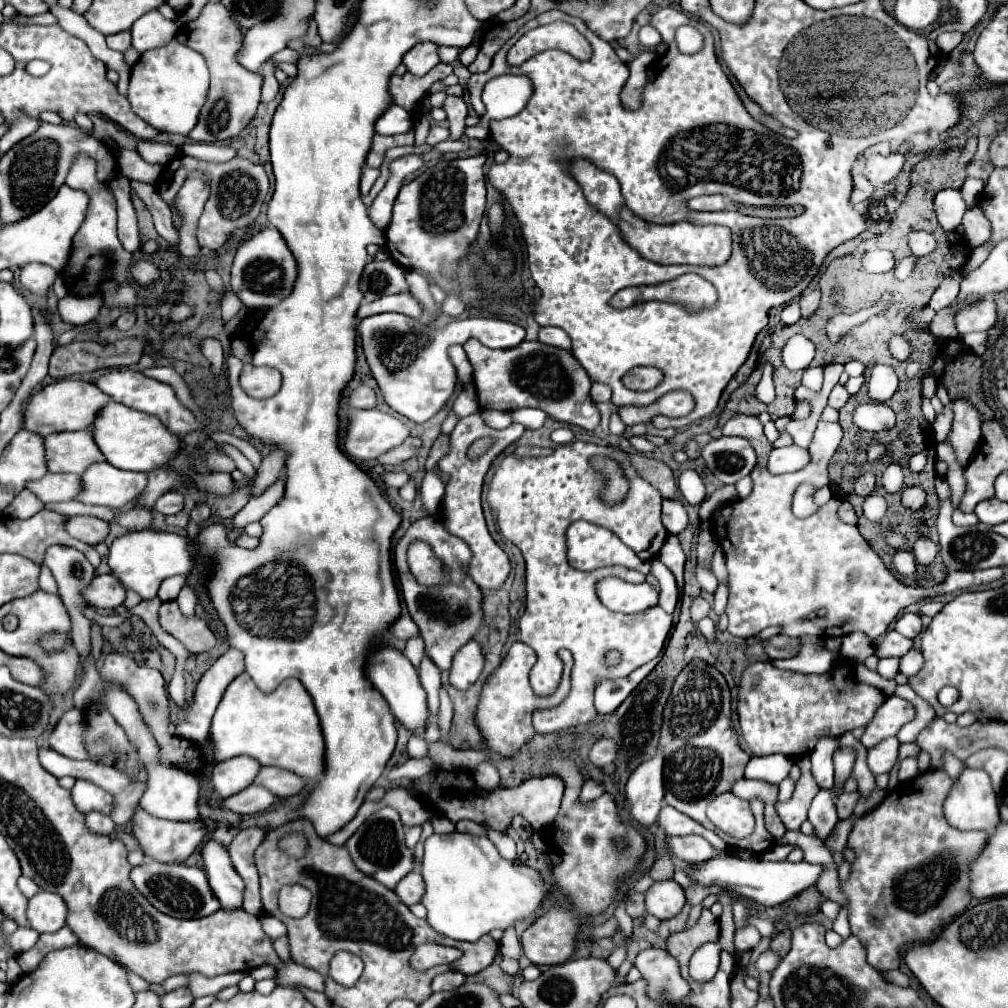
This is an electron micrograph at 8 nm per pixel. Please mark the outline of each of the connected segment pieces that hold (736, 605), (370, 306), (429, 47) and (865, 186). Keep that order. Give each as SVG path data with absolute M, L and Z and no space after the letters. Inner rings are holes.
M737 415L731 421L725 423L723 435L739 436L747 439L753 449L757 451L757 465L751 473L753 477L753 491L749 497L725 503L719 511L719 515L713 519L713 533L717 537L719 547L725 553L727 569L729 569L729 603L727 603L727 617L729 617L729 633L741 639L749 639L759 635L765 627L771 625L781 625L785 635L791 637L801 637L801 635L813 635L819 639L829 639L829 637L845 637L847 633L861 631L869 635L871 639L877 639L883 635L889 627L889 623L897 617L897 613L911 603L917 603L925 597L935 597L935 595L947 595L953 591L969 589L975 585L991 583L1003 577L1003 567L993 567L993 569L983 569L983 571L951 571L947 577L933 585L933 587L907 587L903 585L881 561L881 557L871 549L871 545L861 537L859 529L855 525L847 525L837 517L839 509L839 499L832 498L815 515L809 519L799 519L791 511L791 497L795 487L801 483L812 483L820 489L829 483L828 465L833 457L833 453L839 447L839 441L843 437L841 425L839 423L827 423L819 421L813 441L809 445L809 463L801 471L793 473L781 473L781 475L771 475L767 471L767 459L771 453L771 443L767 441L763 433L763 425L757 417L747 417L747 415ZM825 607L827 615L817 617L815 609Z
M401 291L399 295L389 295L389 297L377 299L375 303L363 303L357 311L357 319L365 319L369 315L377 315L377 313L385 313L385 311L403 313L413 319L419 319L423 313L421 305L417 305L417 301L411 295L407 291Z
M425 41L425 43L419 43L413 49L409 49L403 55L403 63L407 65L407 71L411 71L413 75L425 75L427 71L431 71L439 63L437 47L439 45Z
M853 175L853 191L851 191L851 203L859 203L869 199L873 193L873 185L861 177L861 175Z

